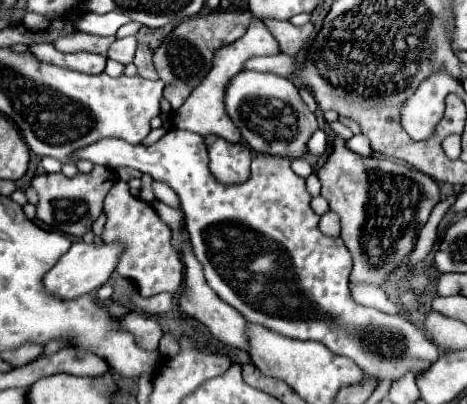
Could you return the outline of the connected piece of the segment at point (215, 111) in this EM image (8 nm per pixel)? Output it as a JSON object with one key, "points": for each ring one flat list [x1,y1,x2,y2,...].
{"points":[[253,19,253,23,249,25,247,33,241,39,237,39,231,45,225,45,223,49,219,49,215,53,213,69,201,81,201,85,191,91,191,95,185,101,185,105,181,105,179,111,173,113,173,125,177,129,189,129,189,131,199,133,203,137,205,135,217,135,217,137,223,137,223,139,227,139,231,143,239,143,241,141,241,133,239,133,239,129,235,129,231,117,227,117,227,111,225,111,227,85,243,69,243,63,249,57,253,57,253,55,277,55,277,53,279,53,279,45,273,39,273,35,269,33,269,29,265,27,265,23,261,19]]}

